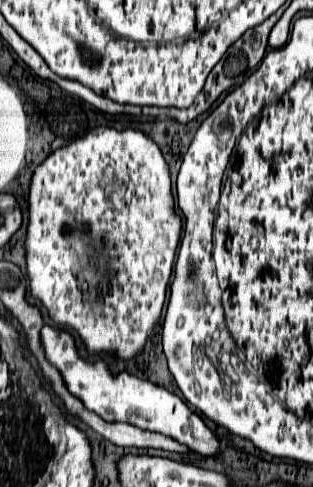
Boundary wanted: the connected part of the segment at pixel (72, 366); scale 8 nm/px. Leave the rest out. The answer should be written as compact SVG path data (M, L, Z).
M44 326L42 328L42 342L46 348L46 358L52 362L60 372L68 386L68 390L84 402L88 410L94 410L98 416L102 416L108 422L130 422L142 430L152 430L160 434L170 434L178 442L190 446L194 452L202 456L216 456L222 452L220 438L212 428L206 426L206 422L192 412L182 398L168 392L166 388L152 384L150 380L142 380L138 376L132 376L128 372L112 374L108 364L104 360L88 362L80 356L80 348L74 340L74 336L68 330Z

